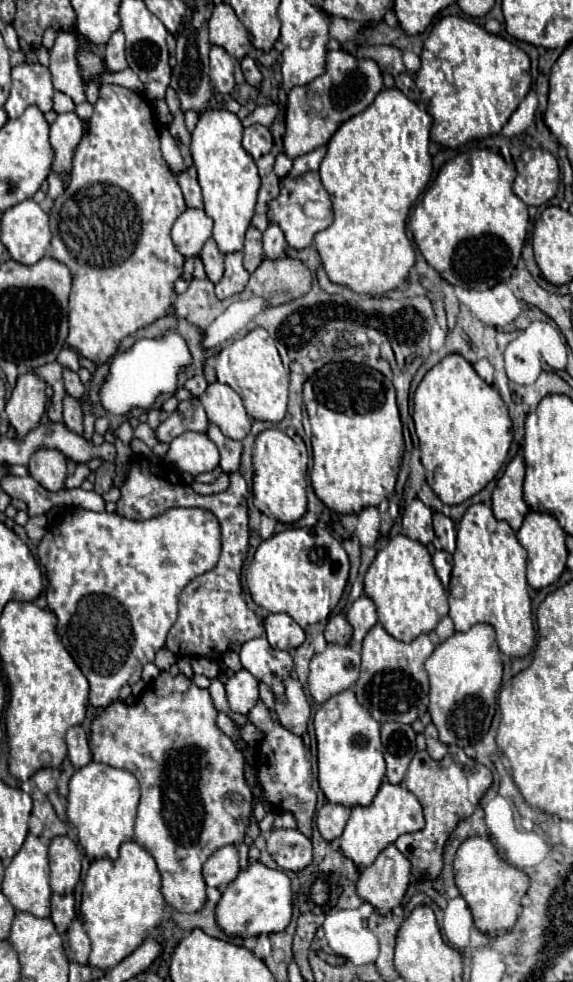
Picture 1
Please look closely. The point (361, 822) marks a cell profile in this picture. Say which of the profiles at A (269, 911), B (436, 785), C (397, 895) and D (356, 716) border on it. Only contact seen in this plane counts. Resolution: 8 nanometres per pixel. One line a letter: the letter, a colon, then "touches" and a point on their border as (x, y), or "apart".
A: apart
B: touches (421, 808)
C: touches (376, 857)
D: touches (372, 798)

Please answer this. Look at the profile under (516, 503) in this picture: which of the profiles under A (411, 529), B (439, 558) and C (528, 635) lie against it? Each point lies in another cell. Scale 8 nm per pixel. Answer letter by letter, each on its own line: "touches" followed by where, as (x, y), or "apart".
A: apart
B: apart
C: touches (501, 519)

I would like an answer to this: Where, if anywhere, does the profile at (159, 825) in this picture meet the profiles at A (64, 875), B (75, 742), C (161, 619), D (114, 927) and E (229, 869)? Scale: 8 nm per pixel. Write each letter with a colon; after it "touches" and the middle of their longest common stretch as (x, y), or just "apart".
A: apart
B: touches (89, 747)
C: touches (108, 705)
D: touches (157, 868)
E: touches (208, 858)

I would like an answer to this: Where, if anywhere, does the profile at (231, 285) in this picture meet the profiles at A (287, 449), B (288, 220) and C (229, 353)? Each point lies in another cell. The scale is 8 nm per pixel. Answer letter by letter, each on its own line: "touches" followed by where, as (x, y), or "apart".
A: apart
B: apart
C: apart

